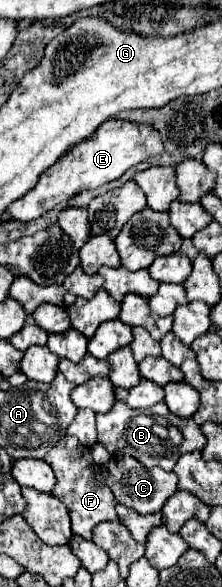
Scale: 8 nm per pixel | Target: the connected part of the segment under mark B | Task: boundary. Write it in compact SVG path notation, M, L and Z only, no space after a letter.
M115 402L107 414L97 416L99 444L103 444L111 456L133 456L143 466L161 466L173 470L175 460L187 452L203 450L203 434L193 418L179 418L169 412L165 402L159 402L147 410L127 408L123 402Z

